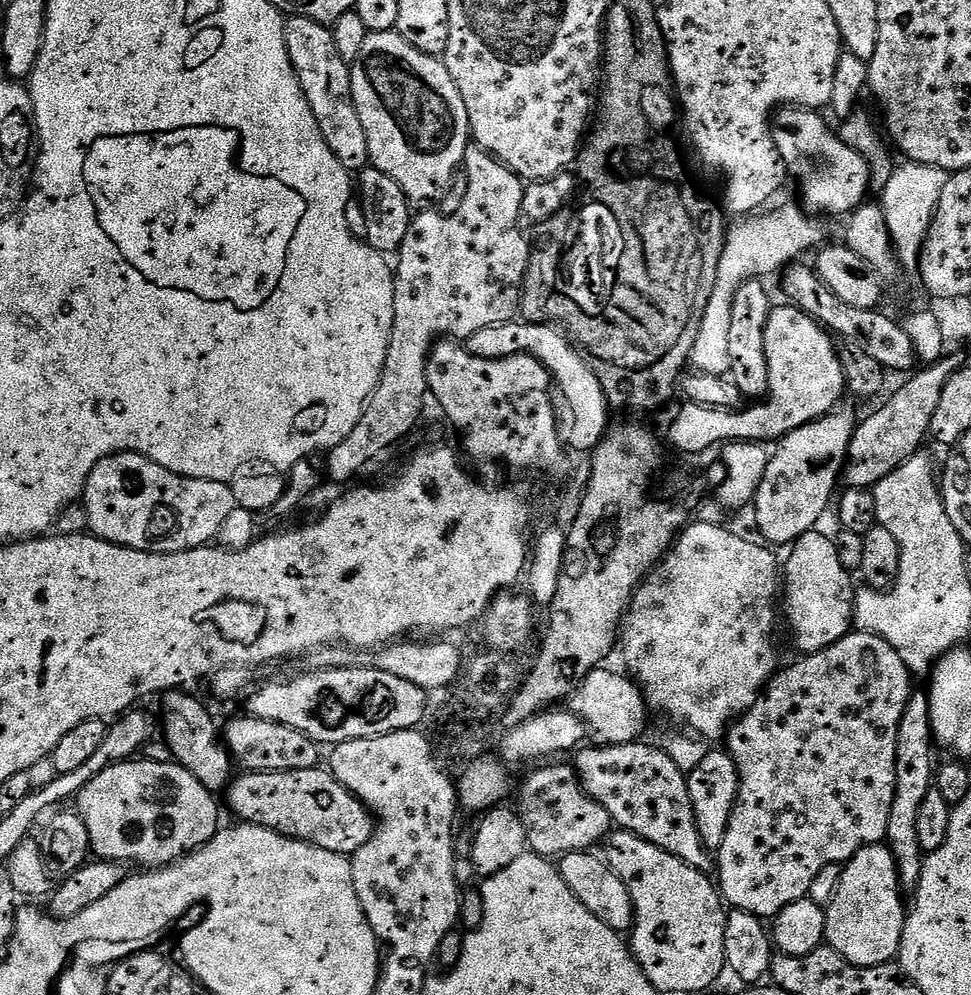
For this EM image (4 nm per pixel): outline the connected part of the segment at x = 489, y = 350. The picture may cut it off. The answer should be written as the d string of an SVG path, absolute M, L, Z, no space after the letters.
M523 322L486 326L486 330L478 330L478 334L474 334L467 340L466 347L472 355L481 356L487 360L523 356L525 353L538 358L552 373L559 399L560 396L564 399L564 408L562 404L558 412L561 440L571 451L573 448L574 451L585 452L585 454L591 453L600 445L600 441L604 439L610 427L610 419L608 420L610 407L607 396L603 393L599 378L592 372L589 361L573 347L569 337L563 331L547 324Z

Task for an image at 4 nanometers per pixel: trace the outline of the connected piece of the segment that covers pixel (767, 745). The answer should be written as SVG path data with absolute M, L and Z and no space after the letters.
M853 630L836 644L831 644L820 652L805 655L797 664L786 668L777 671L768 681L768 687L764 689L760 701L745 716L740 717L726 736L726 741L728 740L726 751L736 763L736 769L740 774L740 794L736 800L736 809L732 812L732 818L724 832L722 846L714 856L715 867L717 869L720 867L718 891L735 911L749 912L761 918L775 918L782 909L790 906L790 902L805 899L814 878L818 878L818 874L822 874L826 866L831 864L843 866L854 854L858 854L858 850L871 844L884 844L887 841L890 810L896 797L898 726L902 722L902 714L914 691L913 673L909 672L906 662L898 658L898 650L894 650L890 642L863 630Z

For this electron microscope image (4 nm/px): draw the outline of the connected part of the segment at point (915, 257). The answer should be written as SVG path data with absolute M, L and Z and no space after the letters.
M904 162L904 165L893 171L890 182L886 182L882 193L882 207L889 227L889 238L895 256L900 261L901 269L919 269L920 252L932 229L932 219L936 217L936 207L942 198L942 190L946 190L949 173L940 168Z

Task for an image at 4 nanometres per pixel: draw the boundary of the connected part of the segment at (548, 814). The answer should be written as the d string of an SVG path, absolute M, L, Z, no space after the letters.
M571 763L568 764L552 764L549 768L540 768L537 772L532 773L524 782L524 785L519 785L518 796L520 792L520 808L518 807L518 815L522 826L526 830L526 838L528 839L528 846L531 851L535 852L537 856L543 856L545 858L559 858L570 854L571 852L587 852L589 850L595 849L595 844L599 842L607 841L610 833L613 831L614 825L610 814L606 811L604 807L598 802L594 802L594 798L588 796L587 790L582 786L580 781L580 774L576 771L575 767Z

